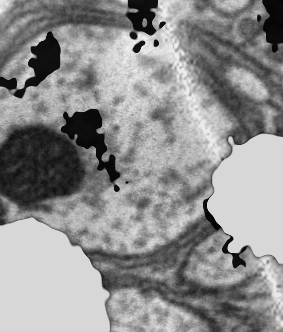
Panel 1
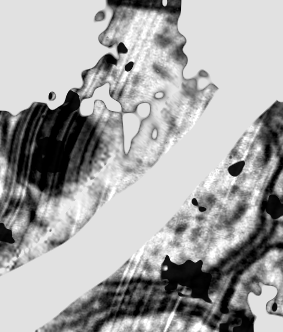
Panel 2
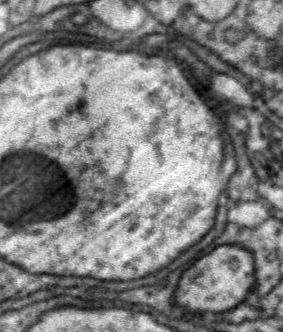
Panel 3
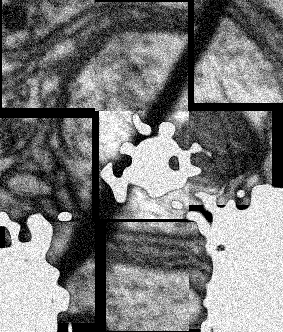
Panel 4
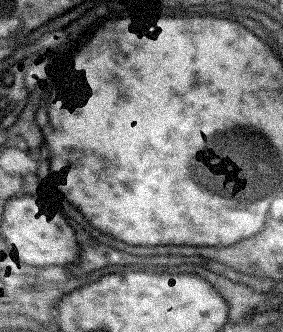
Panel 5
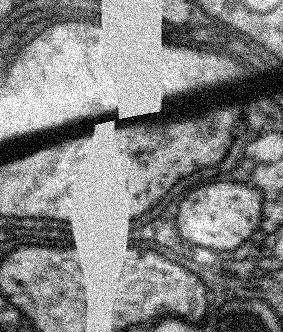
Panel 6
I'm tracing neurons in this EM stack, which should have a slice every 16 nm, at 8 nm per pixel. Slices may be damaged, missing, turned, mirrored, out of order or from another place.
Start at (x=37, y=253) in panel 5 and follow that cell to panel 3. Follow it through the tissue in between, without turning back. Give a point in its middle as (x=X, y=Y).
(x=217, y=282)

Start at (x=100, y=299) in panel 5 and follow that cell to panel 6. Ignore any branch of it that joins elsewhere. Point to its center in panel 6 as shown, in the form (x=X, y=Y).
(x=65, y=290)

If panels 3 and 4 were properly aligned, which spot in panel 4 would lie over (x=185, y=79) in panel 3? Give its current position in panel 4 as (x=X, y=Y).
(x=101, y=50)

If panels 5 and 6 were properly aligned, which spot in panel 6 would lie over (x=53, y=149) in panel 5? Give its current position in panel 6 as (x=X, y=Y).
(x=231, y=125)

